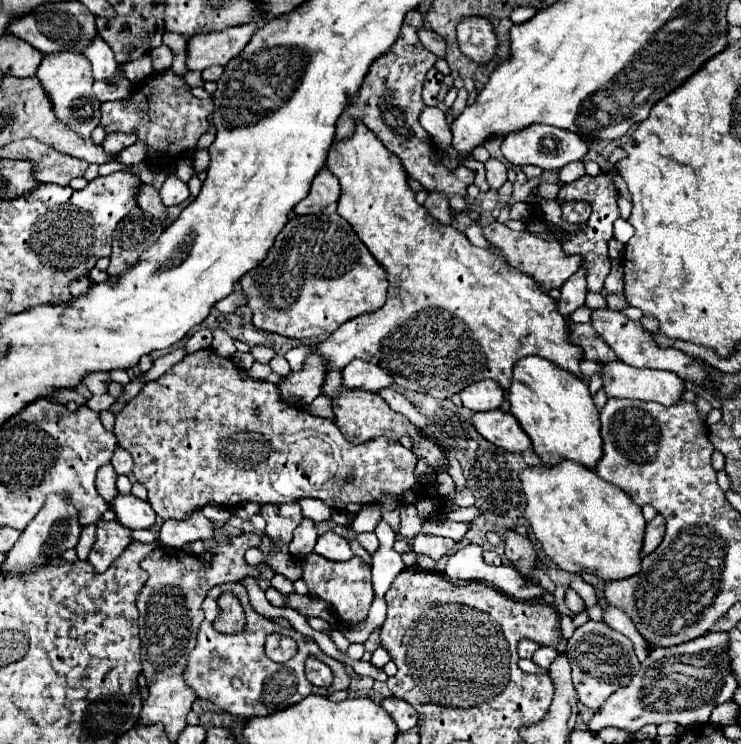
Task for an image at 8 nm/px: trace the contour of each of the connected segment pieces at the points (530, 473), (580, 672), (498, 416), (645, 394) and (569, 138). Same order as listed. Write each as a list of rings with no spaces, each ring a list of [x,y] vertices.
[[[571,460],[557,466],[527,468],[521,472],[521,494],[525,496],[525,518],[557,568],[571,574],[589,572],[603,582],[631,578],[641,572],[641,546],[647,524],[641,508],[593,470]]]
[[[585,622],[565,644],[565,656],[571,664],[573,686],[579,694],[579,702],[591,710],[599,710],[601,704],[619,688],[627,686],[639,670],[639,660],[633,652],[633,644],[627,636],[615,632],[605,622]]]
[[[503,410],[475,412],[471,416],[471,422],[485,440],[493,442],[503,450],[525,452],[531,448],[529,436],[521,430],[519,422],[509,412]]]
[[[615,360],[603,366],[603,390],[609,398],[653,400],[663,406],[673,406],[681,400],[685,384],[669,370],[635,368]]]
[[[533,124],[521,132],[505,136],[503,144],[501,144],[501,152],[503,152],[505,160],[511,162],[513,166],[531,164],[531,166],[539,166],[543,170],[559,170],[569,162],[583,160],[583,156],[589,152],[589,144],[583,142],[583,138],[579,138],[577,134],[571,134],[567,130],[555,128],[555,126]]]

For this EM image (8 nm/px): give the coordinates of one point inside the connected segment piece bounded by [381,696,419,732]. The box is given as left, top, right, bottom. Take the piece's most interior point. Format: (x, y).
(402, 712)

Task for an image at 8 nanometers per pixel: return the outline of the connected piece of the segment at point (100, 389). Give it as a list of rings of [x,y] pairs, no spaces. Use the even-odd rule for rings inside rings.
[[[95,372],[95,374],[89,374],[83,384],[93,392],[93,394],[107,394],[107,386],[111,384],[111,378],[107,372]]]

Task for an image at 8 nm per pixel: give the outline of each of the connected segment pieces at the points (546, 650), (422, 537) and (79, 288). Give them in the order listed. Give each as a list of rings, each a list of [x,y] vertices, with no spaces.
[[[541,646],[541,648],[533,654],[531,660],[533,660],[537,666],[541,666],[541,668],[549,668],[557,654],[559,654],[559,652],[557,652],[555,648],[551,648],[551,646]]]
[[[417,534],[415,544],[411,544],[415,554],[423,554],[433,560],[439,560],[441,556],[445,556],[453,546],[455,546],[455,542],[451,538],[431,536],[431,534]]]
[[[81,276],[81,278],[77,278],[77,280],[73,280],[73,282],[69,284],[69,292],[71,292],[73,296],[81,296],[81,294],[87,292],[89,286],[91,286],[89,278],[87,278],[87,276]]]

